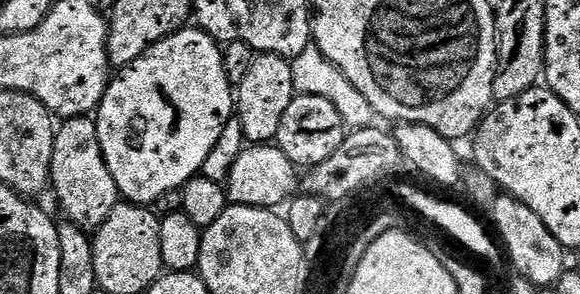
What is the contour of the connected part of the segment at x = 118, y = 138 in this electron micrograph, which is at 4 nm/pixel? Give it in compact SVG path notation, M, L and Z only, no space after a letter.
M184 28L170 34L169 37L161 39L156 46L150 46L141 57L130 62L128 66L122 67L118 71L119 74L108 81L103 98L97 107L95 118L95 138L99 141L99 150L103 153L103 162L107 165L107 170L111 173L111 178L115 181L115 186L124 194L126 201L131 204L148 204L147 202L155 202L158 198L166 196L170 190L178 191L187 185L192 178L200 173L199 170L203 166L203 160L210 154L214 148L214 139L217 136L219 128L219 101L223 98L223 58L219 55L220 47L214 38L211 37L204 29L191 30L192 28Z

